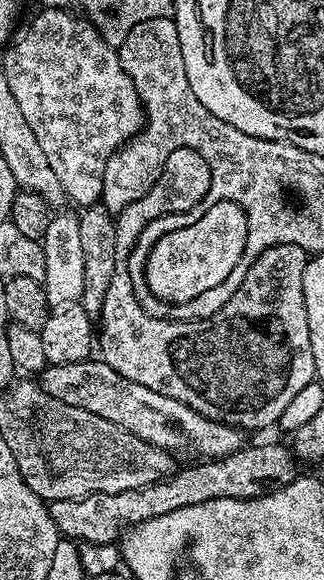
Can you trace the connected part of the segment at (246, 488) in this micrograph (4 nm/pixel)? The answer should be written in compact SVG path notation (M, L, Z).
M250 445L230 453L227 457L203 460L203 465L190 465L179 473L171 475L167 481L151 480L139 489L129 489L119 493L91 493L89 497L79 497L69 501L51 501L48 508L59 534L75 542L91 541L94 545L117 542L120 534L128 526L167 514L180 507L195 505L201 501L211 501L220 497L256 497L281 489L299 476L300 465L293 452L282 445Z

